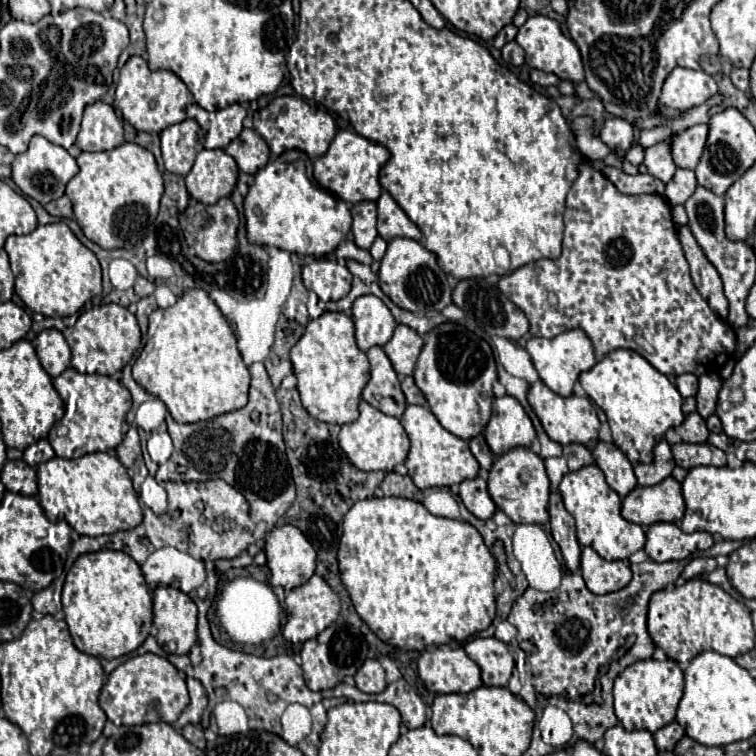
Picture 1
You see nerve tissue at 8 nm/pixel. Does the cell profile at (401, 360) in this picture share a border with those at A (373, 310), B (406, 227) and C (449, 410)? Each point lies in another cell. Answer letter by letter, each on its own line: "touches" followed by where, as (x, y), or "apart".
A: touches (391, 335)
B: apart
C: touches (418, 355)

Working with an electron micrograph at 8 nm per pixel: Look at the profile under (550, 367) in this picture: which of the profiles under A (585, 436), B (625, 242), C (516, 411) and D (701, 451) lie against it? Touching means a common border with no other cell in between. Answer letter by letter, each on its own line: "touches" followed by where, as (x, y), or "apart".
A: touches (554, 390)
B: touches (565, 331)
C: apart
D: apart

